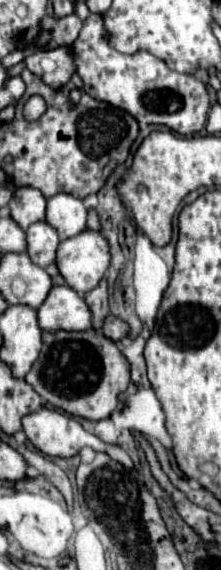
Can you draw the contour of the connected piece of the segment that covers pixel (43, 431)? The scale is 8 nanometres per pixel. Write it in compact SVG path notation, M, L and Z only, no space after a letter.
M41 408L41 410L33 412L33 414L27 414L27 416L23 418L23 430L25 430L27 438L31 440L31 444L33 444L37 450L41 450L43 454L47 454L47 456L71 458L71 456L79 454L81 448L89 446L89 448L93 448L93 450L109 450L111 456L113 456L115 460L123 462L125 466L133 466L133 464L131 464L131 458L129 458L121 448L119 448L119 450L117 450L117 448L109 448L109 446L107 446L105 442L101 442L95 434L87 432L87 430L85 430L85 428L73 418L73 416L69 416L69 414L61 412L61 410Z

